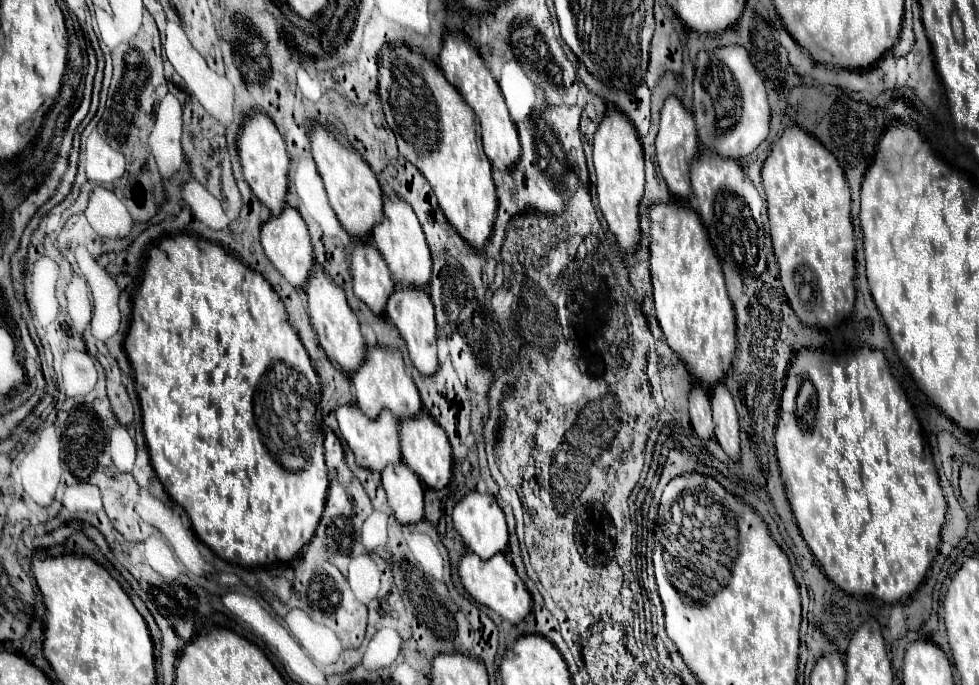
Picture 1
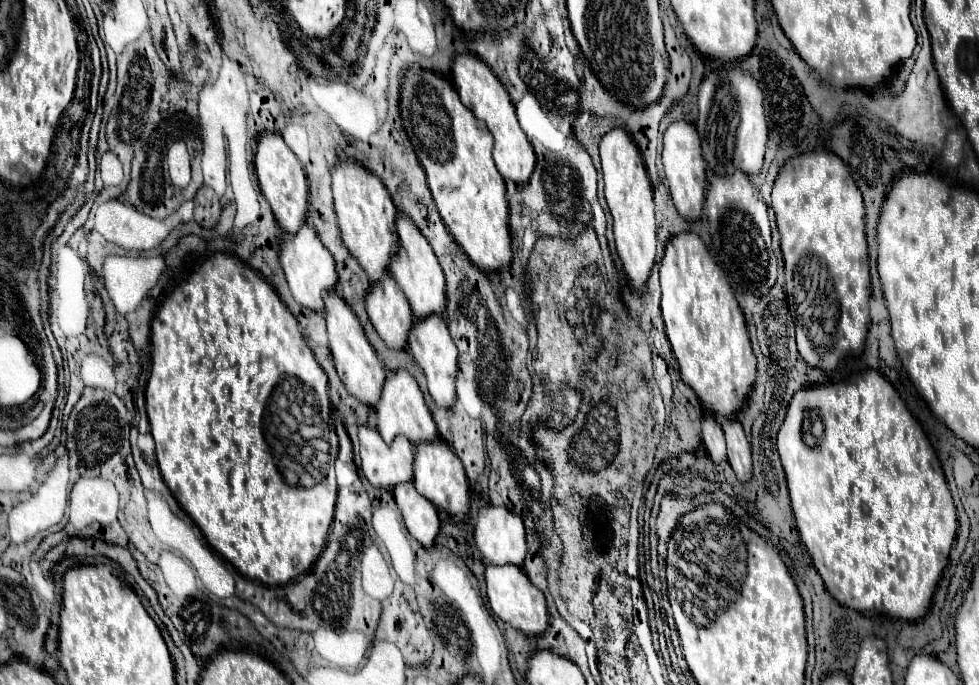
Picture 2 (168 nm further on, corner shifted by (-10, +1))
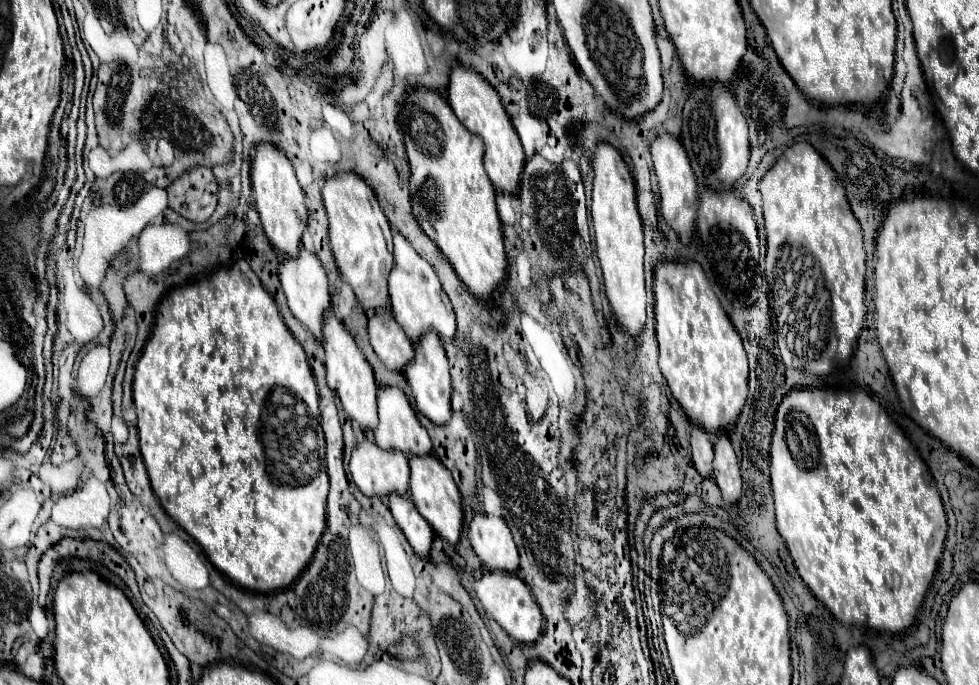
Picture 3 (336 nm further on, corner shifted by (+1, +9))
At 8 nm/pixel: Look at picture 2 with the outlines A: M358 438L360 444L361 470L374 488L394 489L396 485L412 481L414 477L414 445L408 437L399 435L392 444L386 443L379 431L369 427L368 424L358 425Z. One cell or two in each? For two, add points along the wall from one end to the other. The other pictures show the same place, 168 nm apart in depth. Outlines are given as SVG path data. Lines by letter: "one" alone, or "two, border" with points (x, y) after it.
A: one

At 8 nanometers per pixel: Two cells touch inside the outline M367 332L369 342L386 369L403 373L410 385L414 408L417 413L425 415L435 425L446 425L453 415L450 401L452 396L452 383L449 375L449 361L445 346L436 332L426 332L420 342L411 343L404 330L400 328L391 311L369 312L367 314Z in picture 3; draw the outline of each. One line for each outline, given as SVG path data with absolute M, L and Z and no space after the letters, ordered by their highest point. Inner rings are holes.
M391 311L367 314L369 342L386 369L403 373L415 357L414 344L406 337Z
M430 330L420 338L420 342L414 344L414 352L413 361L406 366L406 370L403 372L412 391L413 400L415 401L414 408L417 413L425 415L435 425L446 425L453 415L453 409L450 404L453 386L443 341L436 335L436 332Z

